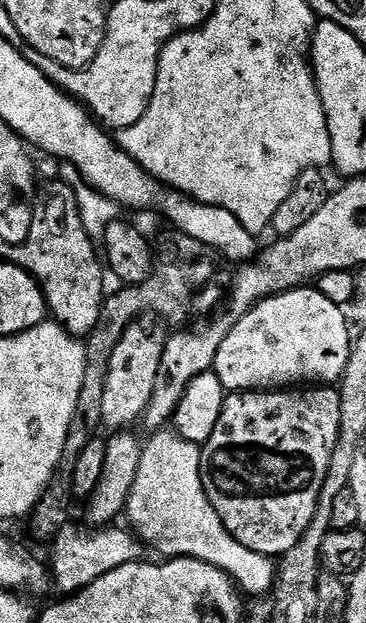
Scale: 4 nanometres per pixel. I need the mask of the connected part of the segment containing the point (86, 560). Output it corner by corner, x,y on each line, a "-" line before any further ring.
77,523
65,525
52,542
54,550
50,553
49,568
52,570
52,581
63,589
63,594
73,595
88,588
100,575
108,575
108,571
116,571
116,567
124,567
133,561
143,560
142,545
126,529
118,527
98,527
81,529

